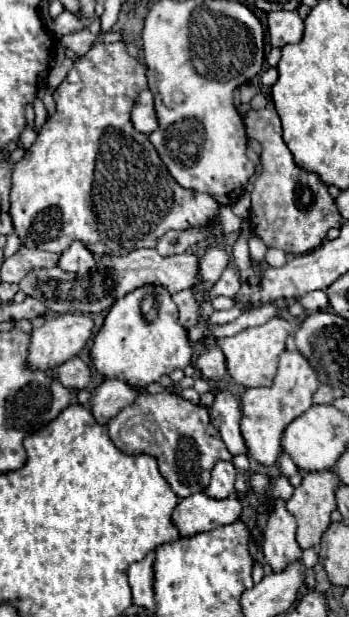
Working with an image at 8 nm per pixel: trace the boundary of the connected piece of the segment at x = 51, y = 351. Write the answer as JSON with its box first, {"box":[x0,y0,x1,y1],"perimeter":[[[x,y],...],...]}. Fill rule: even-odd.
{"box":[27,313,93,371],"perimeter":[[[65,313],[59,317],[49,317],[43,327],[37,327],[31,331],[31,341],[27,349],[27,365],[29,369],[47,371],[53,367],[59,367],[61,363],[69,361],[71,357],[79,355],[79,351],[87,345],[87,341],[93,335],[93,321],[89,315],[83,313]]]}

